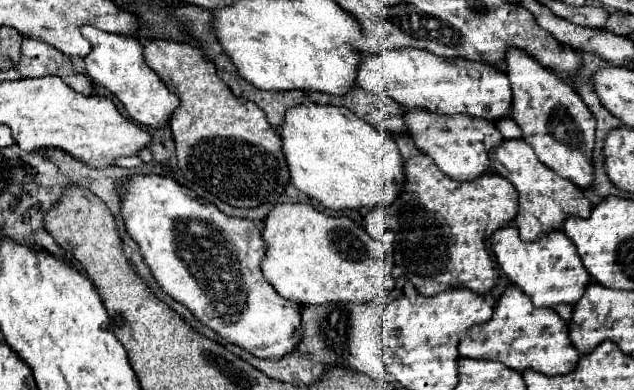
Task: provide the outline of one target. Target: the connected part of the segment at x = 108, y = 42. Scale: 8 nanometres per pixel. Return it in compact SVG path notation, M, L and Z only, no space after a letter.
M84 25L80 31L92 43L92 53L84 59L90 79L112 91L122 101L122 105L134 121L150 129L162 129L170 121L174 109L180 105L180 99L174 93L170 93L168 87L160 81L160 77L146 65L140 41L132 37L106 33L90 25Z

